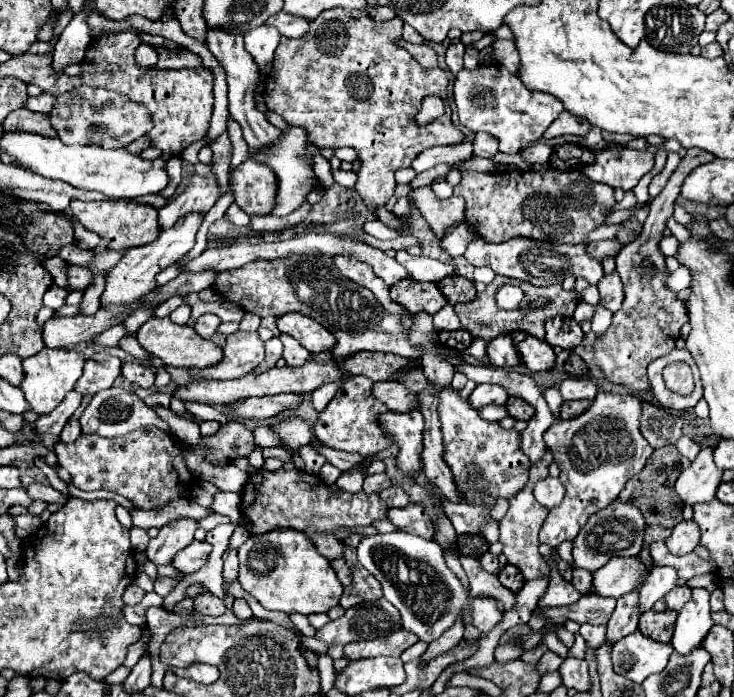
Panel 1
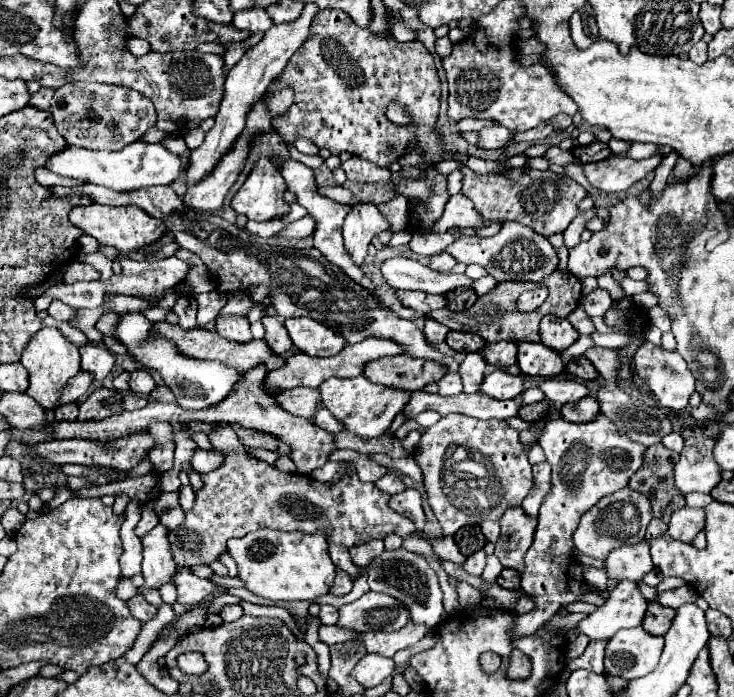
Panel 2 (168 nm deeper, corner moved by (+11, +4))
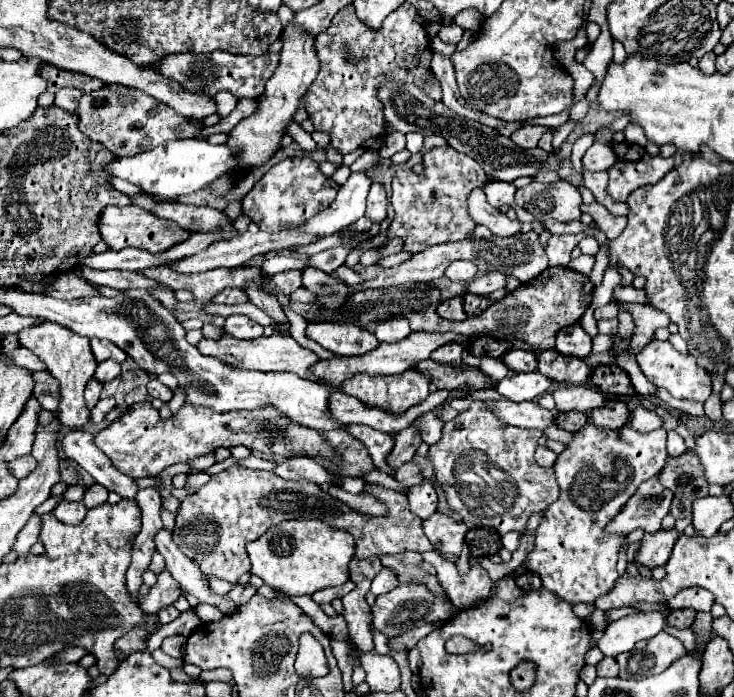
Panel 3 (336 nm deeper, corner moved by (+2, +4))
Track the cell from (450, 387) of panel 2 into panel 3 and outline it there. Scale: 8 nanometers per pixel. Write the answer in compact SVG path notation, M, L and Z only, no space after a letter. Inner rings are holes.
M437 408L433 412L427 412L425 416L421 416L415 426L419 428L421 436L423 436L423 442L427 446L433 446L441 440L441 428L443 428L443 422L437 418Z

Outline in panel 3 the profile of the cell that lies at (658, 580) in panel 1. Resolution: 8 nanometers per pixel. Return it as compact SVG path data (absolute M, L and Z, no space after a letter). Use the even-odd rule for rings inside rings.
M639 612L611 622L603 638L597 642L597 648L609 658L617 658L619 654L633 650L639 640L649 640L657 636L663 626L665 618L661 612Z

